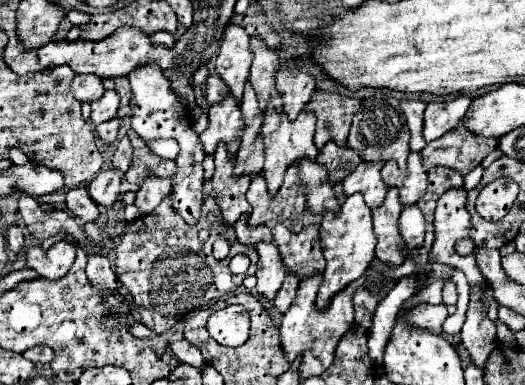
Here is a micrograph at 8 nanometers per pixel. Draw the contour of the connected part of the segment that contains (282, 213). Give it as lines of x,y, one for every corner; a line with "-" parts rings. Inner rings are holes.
292,164
288,168
284,184
278,192
278,196
268,196
264,176
256,176
252,180
246,200
252,206
252,214
248,218
248,226
256,228
260,224
274,228
276,224
284,224
290,232
300,232
304,228
304,188
300,188
300,182
296,180
298,164

